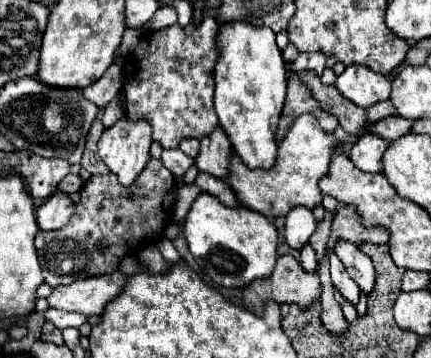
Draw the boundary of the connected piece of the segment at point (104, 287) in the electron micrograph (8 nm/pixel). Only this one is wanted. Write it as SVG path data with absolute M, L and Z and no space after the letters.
M120 270L104 276L78 278L68 286L54 288L48 302L52 308L58 310L82 312L88 316L102 314L106 304L112 302L124 290L126 280L128 278Z

